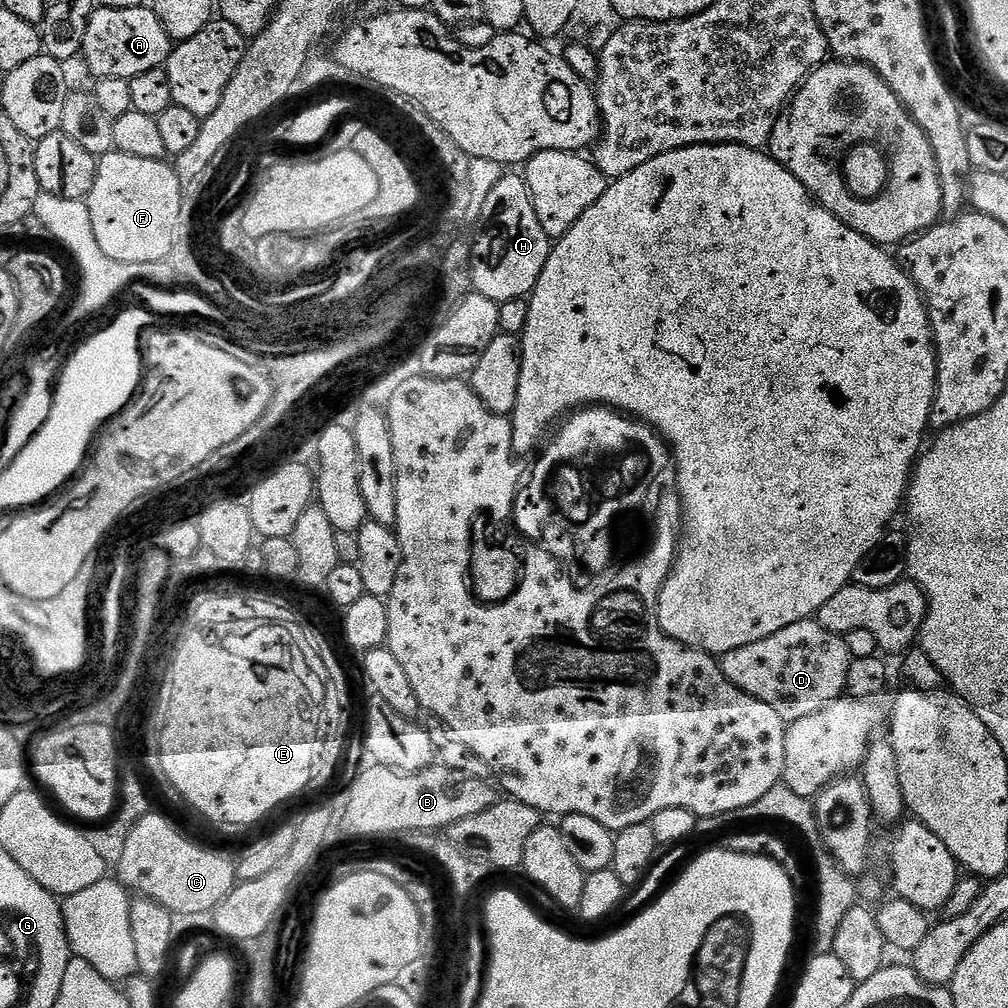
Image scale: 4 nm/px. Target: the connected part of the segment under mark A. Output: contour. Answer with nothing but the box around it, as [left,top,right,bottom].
[82,7,174,80]

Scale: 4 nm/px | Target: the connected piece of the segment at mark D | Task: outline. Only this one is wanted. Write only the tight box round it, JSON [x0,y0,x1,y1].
[719,618,852,725]

